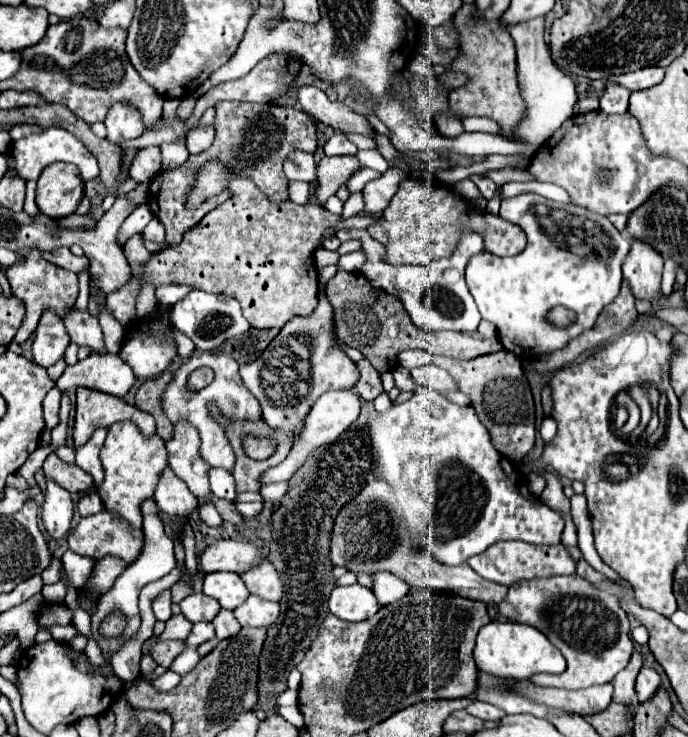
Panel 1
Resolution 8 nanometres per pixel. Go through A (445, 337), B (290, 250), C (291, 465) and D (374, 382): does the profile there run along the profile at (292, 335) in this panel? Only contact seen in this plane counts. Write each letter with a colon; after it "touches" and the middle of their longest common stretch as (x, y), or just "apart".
A: touches (332, 314)
B: touches (304, 316)
C: touches (316, 400)
D: touches (359, 375)

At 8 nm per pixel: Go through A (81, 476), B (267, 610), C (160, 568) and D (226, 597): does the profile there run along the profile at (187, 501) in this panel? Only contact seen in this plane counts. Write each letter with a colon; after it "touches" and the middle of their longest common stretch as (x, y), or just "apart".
A: apart
B: apart
C: touches (156, 504)
D: apart

